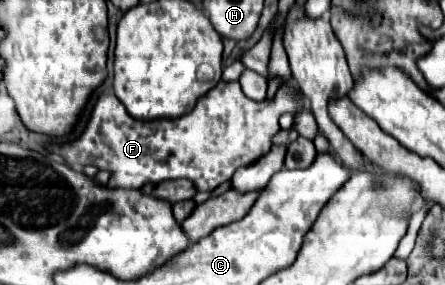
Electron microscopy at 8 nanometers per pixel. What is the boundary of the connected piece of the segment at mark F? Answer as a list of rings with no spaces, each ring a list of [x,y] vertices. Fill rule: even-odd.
[[[220,82],[204,98],[200,98],[200,102],[196,104],[196,108],[190,114],[184,114],[180,118],[170,118],[170,120],[156,118],[152,122],[144,122],[144,120],[134,120],[124,110],[124,104],[114,94],[102,94],[98,98],[98,102],[94,104],[92,116],[90,116],[82,136],[70,144],[64,144],[64,146],[50,146],[50,150],[64,156],[68,164],[80,164],[80,166],[92,164],[92,166],[98,166],[100,170],[110,170],[112,178],[110,178],[108,186],[112,186],[112,188],[142,188],[148,182],[158,184],[162,180],[188,178],[188,180],[196,182],[198,190],[214,190],[222,182],[230,180],[232,174],[240,166],[248,166],[248,164],[256,162],[260,156],[264,156],[272,146],[272,138],[280,130],[278,118],[284,112],[296,114],[296,102],[304,102],[304,100],[306,98],[302,94],[296,94],[296,98],[292,98],[292,94],[288,94],[288,90],[278,90],[272,100],[254,102],[248,96],[244,96],[244,92],[240,90],[240,84]]]

